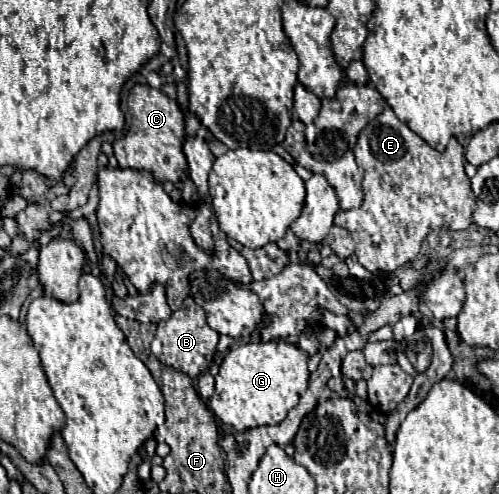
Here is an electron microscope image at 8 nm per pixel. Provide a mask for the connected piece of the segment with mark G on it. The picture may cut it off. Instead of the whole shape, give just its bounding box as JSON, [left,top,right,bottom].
[209,340,307,431]

